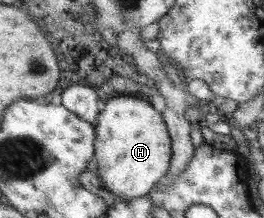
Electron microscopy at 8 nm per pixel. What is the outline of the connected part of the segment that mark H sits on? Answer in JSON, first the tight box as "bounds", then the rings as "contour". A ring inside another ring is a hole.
{"bounds":[94,95,172,201],"contour":[[[133,95],[117,96],[105,99],[105,108],[100,111],[95,126],[94,161],[97,162],[98,176],[106,189],[114,195],[115,201],[137,199],[148,195],[157,188],[160,179],[166,176],[172,160],[172,139],[169,129],[163,122],[163,115],[156,111],[149,99],[144,96],[135,98]]]}

